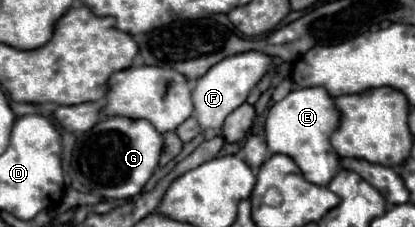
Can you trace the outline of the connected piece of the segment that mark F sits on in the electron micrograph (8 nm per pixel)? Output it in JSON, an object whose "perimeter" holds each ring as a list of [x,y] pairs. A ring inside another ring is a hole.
{"perimeter":[[[247,51],[241,55],[225,57],[221,63],[215,63],[203,77],[197,79],[193,87],[193,117],[201,125],[201,129],[221,129],[225,117],[235,111],[241,103],[245,103],[249,91],[257,81],[273,69],[273,61],[269,55],[259,51]]]}

